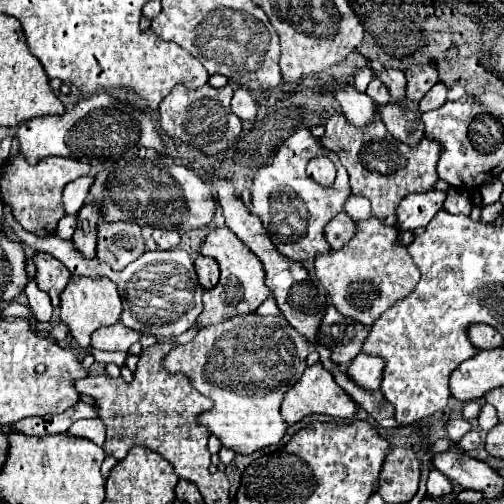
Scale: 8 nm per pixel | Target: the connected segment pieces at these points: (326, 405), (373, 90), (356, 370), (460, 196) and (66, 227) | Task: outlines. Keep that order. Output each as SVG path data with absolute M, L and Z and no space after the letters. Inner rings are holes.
M316 362L314 366L308 366L302 374L302 378L288 388L284 400L282 400L282 406L280 406L280 416L288 422L288 424L294 424L298 420L302 420L304 416L308 414L328 414L328 416L334 416L334 418L352 418L356 412L356 404L354 400L336 384L334 376L324 368L322 362Z
M374 76L374 78L372 78L372 82L368 84L366 94L368 94L376 104L380 104L380 106L384 106L384 104L388 104L388 102L392 100L392 98L390 98L390 94L388 94L388 90L386 90L386 86L380 82L380 78L378 78L378 76Z
M358 354L348 366L348 378L358 384L366 392L376 392L380 388L380 374L382 374L380 358L372 358L368 354Z
M448 188L448 192L446 192L446 200L444 200L444 210L450 212L450 214L470 216L472 200L470 200L470 196L468 196L468 190Z
M64 216L60 222L58 222L58 232L56 236L64 238L64 240L70 240L72 234L74 234L74 228L76 228L76 216Z

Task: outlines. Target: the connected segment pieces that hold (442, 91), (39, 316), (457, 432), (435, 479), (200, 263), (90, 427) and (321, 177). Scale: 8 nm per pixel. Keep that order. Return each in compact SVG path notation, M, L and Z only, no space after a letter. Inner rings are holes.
M436 82L436 84L426 92L426 96L418 102L418 110L420 110L420 112L430 112L430 110L440 108L440 106L446 102L446 92L448 92L448 88L446 88L442 82Z
M32 278L28 280L24 292L26 292L28 300L30 300L30 308L32 308L34 316L36 316L36 320L38 320L38 322L48 322L50 316L52 316L50 296L44 294L42 290L38 290L38 286L36 286L36 282L34 282Z
M460 418L460 420L446 420L444 428L446 428L446 432L448 432L452 442L458 442L458 438L462 438L468 430L472 430L470 422L464 420L464 418Z
M430 466L430 476L428 476L426 488L428 488L428 496L438 498L438 496L452 492L452 482L448 482L448 478L444 478L444 474L440 474L434 466Z
M198 256L196 262L194 262L194 266L196 266L196 274L198 274L198 280L200 280L200 284L202 284L204 290L210 290L210 288L214 288L218 284L220 270L218 270L216 260Z
M82 418L82 420L76 420L70 430L68 430L70 436L84 436L88 440L92 440L94 444L102 446L104 444L104 436L106 436L106 430L104 430L104 424L100 422L100 418Z
M326 156L312 158L310 164L308 164L308 176L312 180L316 180L318 184L322 184L322 186L330 186L334 182L336 168L334 168L334 164Z

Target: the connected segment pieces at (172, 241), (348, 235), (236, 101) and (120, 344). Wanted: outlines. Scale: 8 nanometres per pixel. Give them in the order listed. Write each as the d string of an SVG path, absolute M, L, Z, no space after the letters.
M154 230L154 240L160 250L172 250L180 242L180 234L176 230Z
M340 212L328 222L328 226L324 228L324 234L332 250L340 250L348 240L352 240L356 230L358 230L358 224L346 212Z
M236 88L234 90L234 98L232 98L232 112L242 120L254 120L256 118L256 102L250 96L250 92L246 88Z
M122 322L100 328L92 334L92 346L104 352L128 352L128 348L138 342L140 332L128 330Z

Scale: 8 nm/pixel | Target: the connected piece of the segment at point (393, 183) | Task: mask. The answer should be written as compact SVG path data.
M342 114L332 116L326 122L326 132L320 138L320 144L326 150L332 150L340 156L342 166L350 174L350 188L354 196L364 196L372 204L374 216L384 222L392 224L396 220L396 208L402 198L414 192L428 192L432 190L434 182L438 180L436 174L436 162L440 154L440 144L434 140L424 138L416 148L404 146L402 142L396 142L392 134L388 134L386 126L382 122L376 122L372 130L356 130L354 126L348 126L346 118Z

